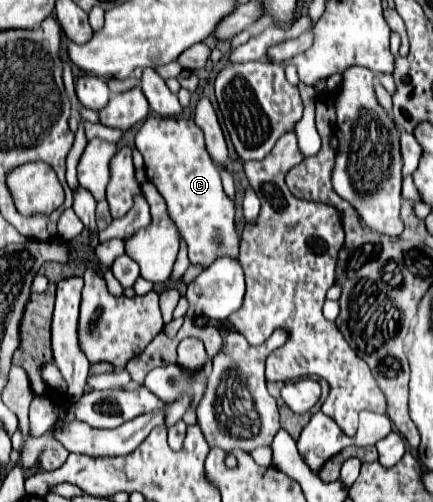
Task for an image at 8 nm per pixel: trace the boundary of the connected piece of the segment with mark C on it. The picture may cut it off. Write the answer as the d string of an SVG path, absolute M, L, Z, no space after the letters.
M148 116L136 134L136 148L144 156L148 180L166 200L168 214L188 244L190 262L208 266L218 256L238 256L240 240L234 224L236 210L222 190L220 172L214 166L214 160L204 146L204 134L194 120Z

